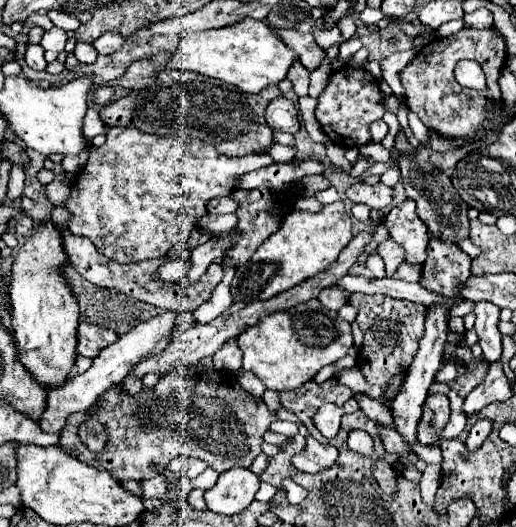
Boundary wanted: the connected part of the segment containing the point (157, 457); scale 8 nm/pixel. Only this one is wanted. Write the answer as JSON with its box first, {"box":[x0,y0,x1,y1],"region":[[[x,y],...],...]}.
{"box":[59,372,277,482],"region":[[[177,372],[165,374],[155,388],[141,390],[137,396],[119,392],[119,388],[109,388],[103,394],[105,406],[97,410],[99,422],[103,422],[109,436],[101,452],[89,452],[77,440],[77,426],[85,416],[73,416],[59,438],[61,450],[75,450],[75,458],[87,462],[95,468],[105,468],[115,480],[123,482],[129,478],[149,480],[167,468],[167,462],[175,456],[195,456],[205,460],[217,472],[225,472],[235,466],[251,468],[255,456],[261,454],[263,434],[277,416],[265,406],[257,396],[247,394],[247,398],[233,398],[233,384],[241,388],[235,376],[225,376],[225,372],[213,372],[203,378],[201,386],[189,386]]]}

